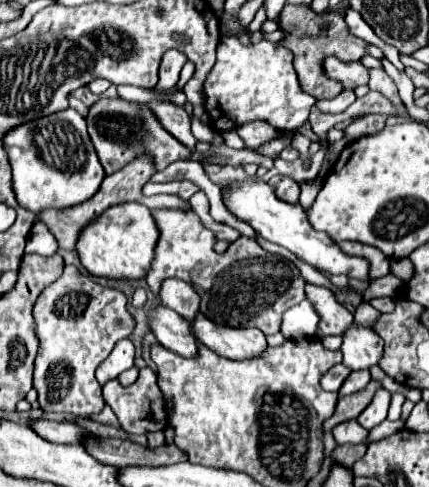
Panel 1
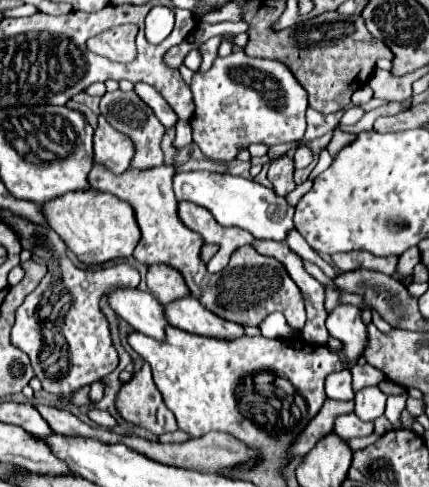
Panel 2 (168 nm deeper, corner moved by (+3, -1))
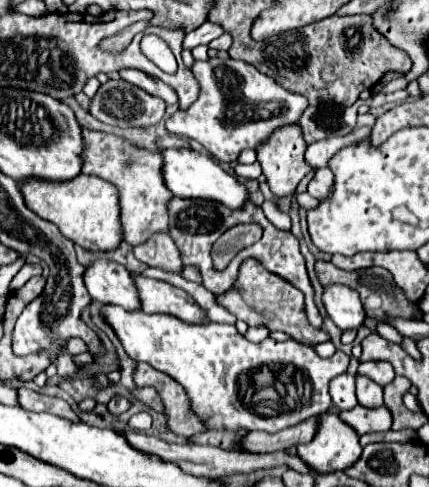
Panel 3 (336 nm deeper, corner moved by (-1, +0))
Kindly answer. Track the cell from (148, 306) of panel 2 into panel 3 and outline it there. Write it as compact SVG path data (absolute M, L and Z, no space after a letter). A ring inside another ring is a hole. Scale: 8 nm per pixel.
M96 259L84 271L84 283L92 299L100 303L120 305L128 311L140 309L140 297L136 285L126 267L116 261Z

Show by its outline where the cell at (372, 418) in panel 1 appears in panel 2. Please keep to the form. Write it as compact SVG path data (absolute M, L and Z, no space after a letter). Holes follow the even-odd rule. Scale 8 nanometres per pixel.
M370 386L370 388L356 392L354 402L356 402L354 414L364 422L374 422L378 416L384 414L386 394L378 386Z

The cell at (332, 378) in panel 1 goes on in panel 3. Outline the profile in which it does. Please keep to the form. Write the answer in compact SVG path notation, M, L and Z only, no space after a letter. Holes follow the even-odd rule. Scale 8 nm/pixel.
M344 373L344 375L338 375L336 379L332 379L330 383L330 397L332 397L332 403L338 411L348 411L352 407L358 405L358 399L356 399L356 385L354 385L354 377Z

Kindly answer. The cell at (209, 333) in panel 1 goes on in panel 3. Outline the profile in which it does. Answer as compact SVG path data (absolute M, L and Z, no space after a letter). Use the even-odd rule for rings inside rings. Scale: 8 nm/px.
M132 275L144 313L168 313L186 323L208 323L206 313L182 289L146 275Z

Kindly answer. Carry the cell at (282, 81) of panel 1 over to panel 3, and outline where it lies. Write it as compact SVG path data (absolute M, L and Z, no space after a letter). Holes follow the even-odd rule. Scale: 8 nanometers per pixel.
M230 57L196 61L192 65L192 73L200 85L200 95L188 109L176 111L166 121L166 129L172 135L198 141L218 161L236 161L242 149L254 149L274 129L298 123L302 111L308 107L308 101L302 95L286 91L272 77ZM228 103L234 107L228 107Z

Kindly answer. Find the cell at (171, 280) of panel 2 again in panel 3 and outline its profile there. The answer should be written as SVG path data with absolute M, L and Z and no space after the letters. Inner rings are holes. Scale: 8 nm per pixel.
M156 233L146 243L136 245L134 255L138 261L142 261L150 267L176 271L176 273L180 273L180 269L182 269L180 253L178 253L178 249L168 233Z

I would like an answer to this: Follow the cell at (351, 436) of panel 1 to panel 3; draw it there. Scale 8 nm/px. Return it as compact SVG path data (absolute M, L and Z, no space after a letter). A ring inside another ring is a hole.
M356 405L350 411L342 411L340 419L344 423L348 423L350 427L354 427L354 431L358 435L372 433L372 431L390 431L390 427L392 427L392 413L388 411L386 405L382 405L378 409L368 409L368 407Z

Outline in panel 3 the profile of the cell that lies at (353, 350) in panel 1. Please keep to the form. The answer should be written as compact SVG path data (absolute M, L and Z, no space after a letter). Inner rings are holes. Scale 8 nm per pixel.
M324 285L322 295L324 309L328 317L342 329L358 329L364 325L364 309L358 293L346 285Z

